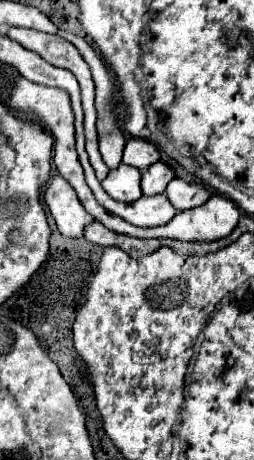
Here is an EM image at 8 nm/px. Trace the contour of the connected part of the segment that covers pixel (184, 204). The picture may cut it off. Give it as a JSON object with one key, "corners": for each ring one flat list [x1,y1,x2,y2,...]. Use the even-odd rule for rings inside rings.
{"corners":[[174,178,168,188,166,188,166,196,170,200,170,204,184,212,184,210,190,210,190,208,196,208,196,206,202,206,208,198,210,198,210,192,206,190,206,186,202,184,196,184,196,182,184,182,180,178]]}

